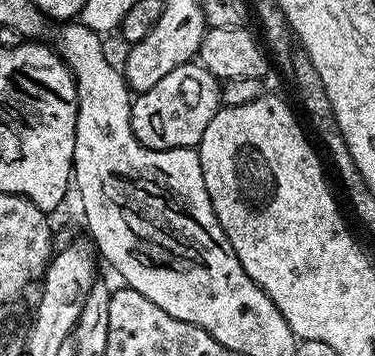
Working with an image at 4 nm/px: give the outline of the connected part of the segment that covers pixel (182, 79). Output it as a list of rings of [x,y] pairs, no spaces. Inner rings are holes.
[[[199,63],[175,67],[155,87],[136,94],[129,106],[131,131],[148,149],[191,149],[200,146],[207,123],[215,116],[221,103],[221,81]]]

